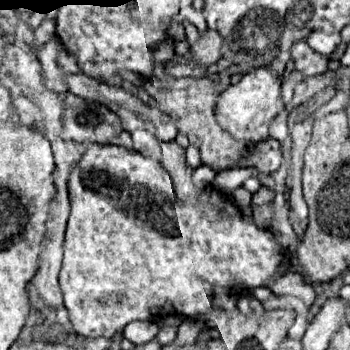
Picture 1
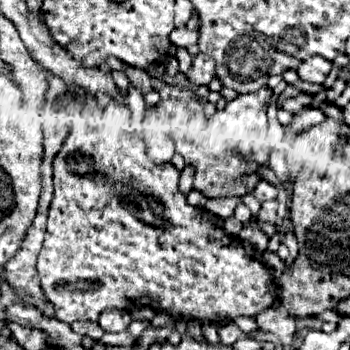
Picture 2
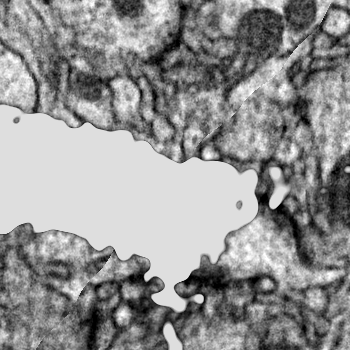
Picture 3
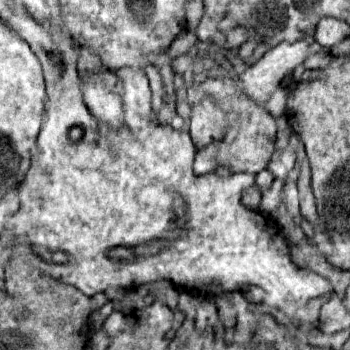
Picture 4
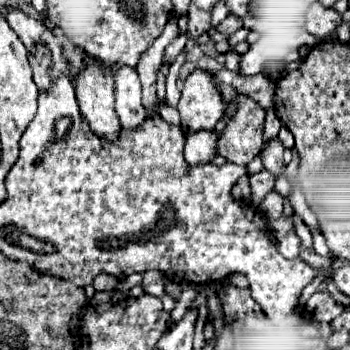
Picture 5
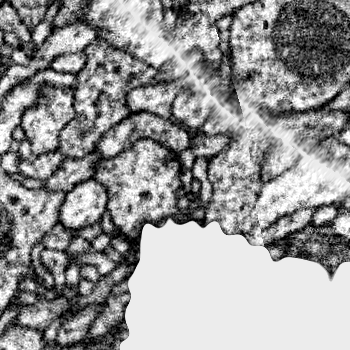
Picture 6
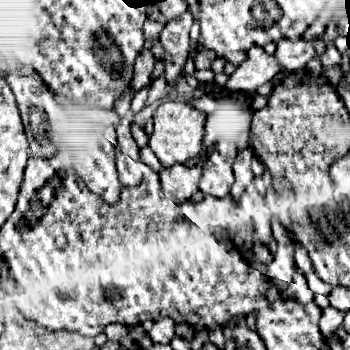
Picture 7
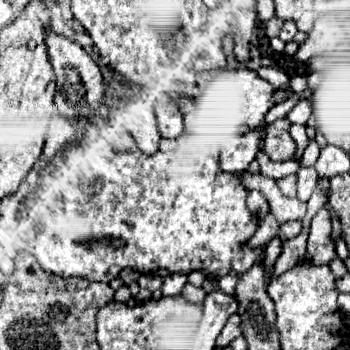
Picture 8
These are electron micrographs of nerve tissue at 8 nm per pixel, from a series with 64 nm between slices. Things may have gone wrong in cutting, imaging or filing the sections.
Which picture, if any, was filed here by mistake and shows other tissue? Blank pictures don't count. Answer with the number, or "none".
6

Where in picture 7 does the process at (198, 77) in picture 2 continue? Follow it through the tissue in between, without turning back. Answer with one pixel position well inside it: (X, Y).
(204, 60)

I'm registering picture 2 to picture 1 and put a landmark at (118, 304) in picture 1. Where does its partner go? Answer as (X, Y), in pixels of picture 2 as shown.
(94, 291)

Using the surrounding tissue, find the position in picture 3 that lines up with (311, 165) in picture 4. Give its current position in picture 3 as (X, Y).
(319, 154)

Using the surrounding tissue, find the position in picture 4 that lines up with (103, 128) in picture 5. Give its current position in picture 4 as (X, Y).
(114, 137)

